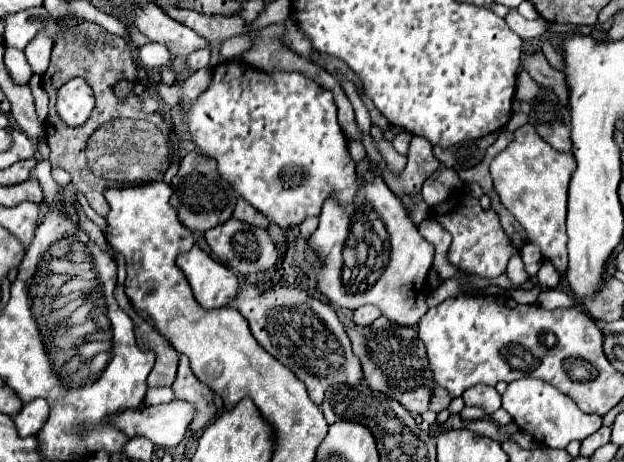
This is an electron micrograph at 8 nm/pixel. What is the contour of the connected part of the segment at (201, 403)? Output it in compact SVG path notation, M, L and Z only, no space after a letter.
M180 355L178 377L176 377L172 389L176 393L176 399L190 401L196 407L196 419L192 421L192 431L206 427L214 419L217 407L212 405L212 391L195 377L188 365L186 355Z

